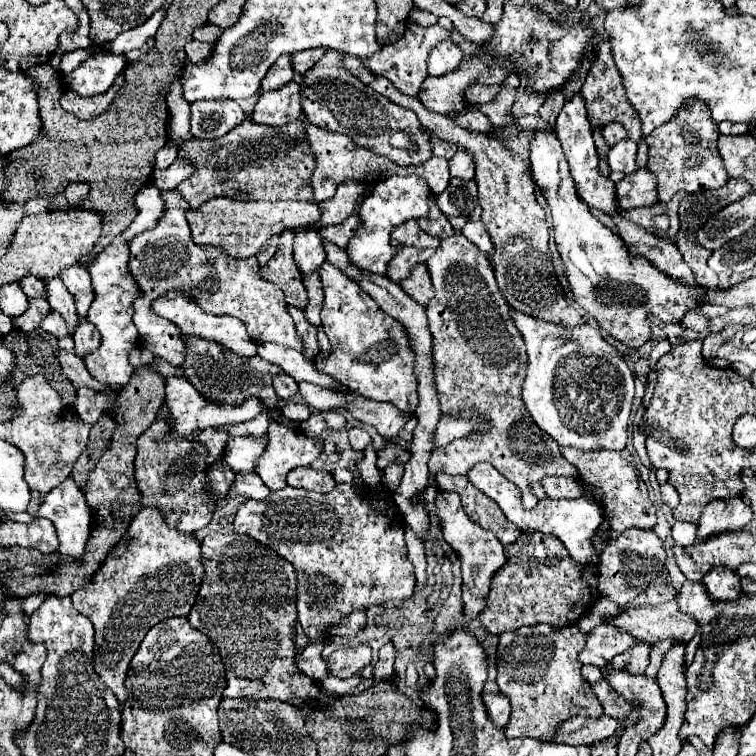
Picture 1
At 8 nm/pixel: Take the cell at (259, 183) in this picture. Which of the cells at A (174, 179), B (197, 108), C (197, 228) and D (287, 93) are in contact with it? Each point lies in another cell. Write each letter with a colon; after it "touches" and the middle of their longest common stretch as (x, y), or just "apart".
A: touches (190, 174)
B: touches (208, 137)
C: touches (249, 200)
D: touches (271, 125)

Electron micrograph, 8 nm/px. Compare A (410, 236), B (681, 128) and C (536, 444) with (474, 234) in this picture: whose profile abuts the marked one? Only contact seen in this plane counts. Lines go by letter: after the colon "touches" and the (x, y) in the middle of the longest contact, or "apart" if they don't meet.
A: apart
B: apart
C: touches (476, 246)

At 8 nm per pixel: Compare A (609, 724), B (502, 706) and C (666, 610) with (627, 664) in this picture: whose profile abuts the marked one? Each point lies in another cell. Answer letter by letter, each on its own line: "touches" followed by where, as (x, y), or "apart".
A: apart
B: apart
C: touches (644, 642)

